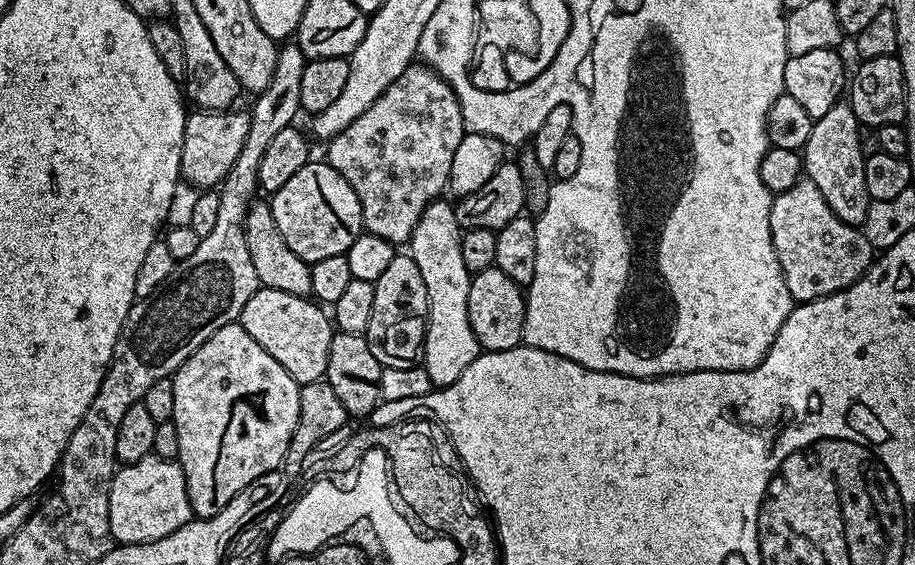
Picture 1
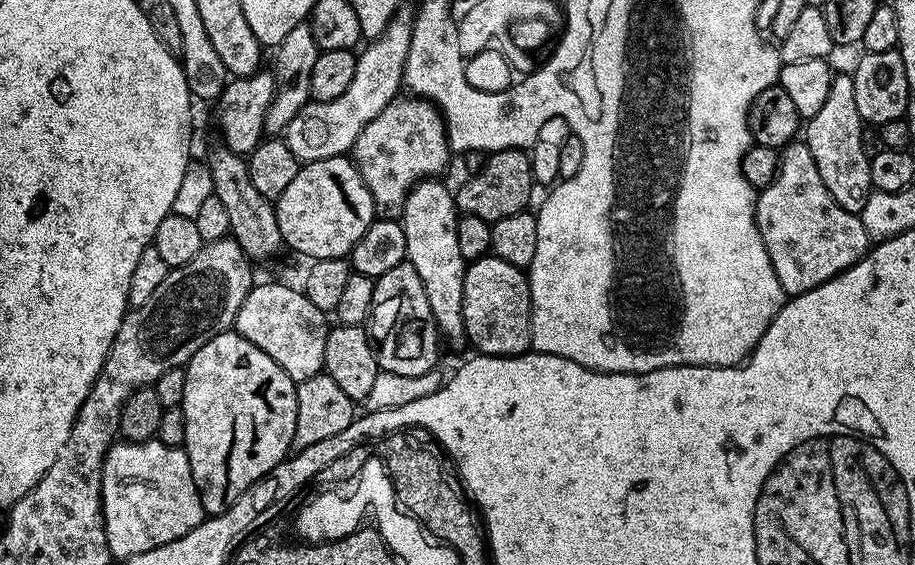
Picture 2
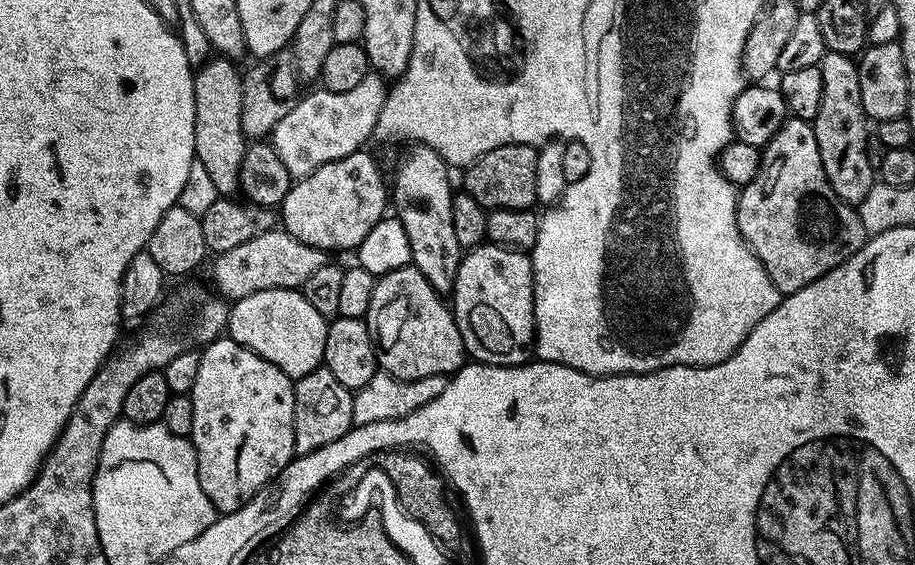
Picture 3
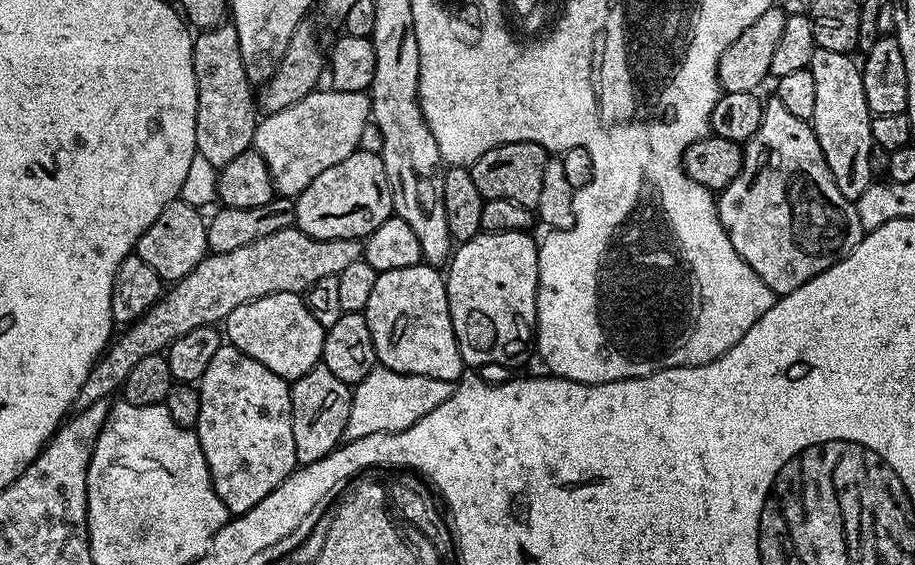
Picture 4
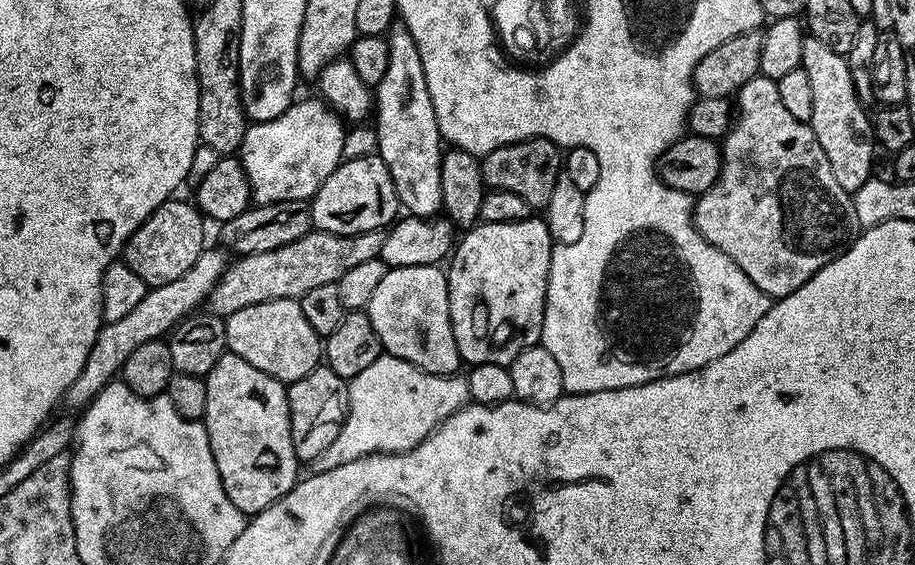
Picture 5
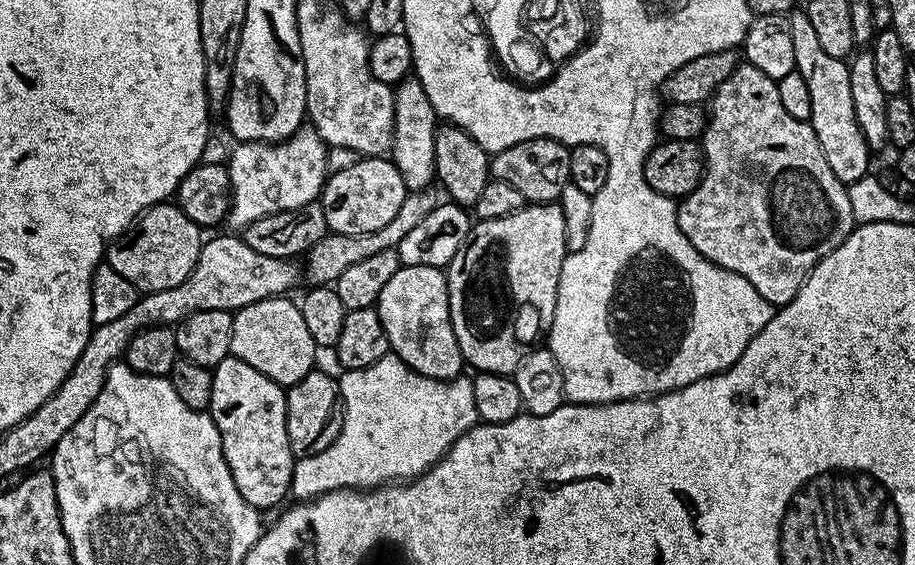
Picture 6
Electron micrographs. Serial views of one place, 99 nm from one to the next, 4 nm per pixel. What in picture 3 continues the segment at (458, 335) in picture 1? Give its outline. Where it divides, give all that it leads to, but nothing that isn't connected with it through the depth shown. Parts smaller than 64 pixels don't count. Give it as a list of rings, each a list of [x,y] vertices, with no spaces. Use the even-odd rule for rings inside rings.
[[[412,146],[408,157],[396,168],[396,181],[391,181],[390,196],[394,201],[395,215],[406,226],[406,238],[410,238],[412,264],[441,294],[451,293],[458,266],[462,259],[462,250],[458,246],[458,237],[454,234],[454,221],[450,215],[450,206],[454,187],[448,181],[449,165],[430,146]]]

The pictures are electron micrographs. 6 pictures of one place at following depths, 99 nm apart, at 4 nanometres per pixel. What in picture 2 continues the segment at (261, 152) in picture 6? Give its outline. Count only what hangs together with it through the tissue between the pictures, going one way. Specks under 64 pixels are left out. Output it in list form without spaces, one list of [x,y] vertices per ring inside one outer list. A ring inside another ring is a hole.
[[[401,10],[397,12],[395,18],[386,26],[386,30],[382,30],[380,37],[371,41],[364,53],[361,51],[357,55],[354,82],[350,82],[349,88],[346,89],[346,94],[341,94],[339,98],[334,98],[334,102],[312,100],[305,108],[298,110],[294,122],[290,122],[290,126],[284,129],[282,133],[282,139],[288,143],[297,160],[307,162],[345,155],[354,146],[358,134],[362,134],[362,130],[366,130],[366,124],[374,122],[374,118],[378,118],[378,114],[382,114],[382,110],[386,110],[386,106],[401,95],[404,82],[404,67],[406,66],[406,58],[410,54],[413,19],[414,16],[411,11]]]

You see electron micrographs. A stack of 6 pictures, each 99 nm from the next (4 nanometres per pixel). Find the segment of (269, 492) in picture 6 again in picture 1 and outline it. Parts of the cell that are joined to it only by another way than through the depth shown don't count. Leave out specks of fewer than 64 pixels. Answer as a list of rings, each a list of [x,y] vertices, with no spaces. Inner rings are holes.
[[[238,322],[222,326],[218,334],[210,334],[210,338],[206,338],[206,342],[202,342],[202,346],[198,346],[198,350],[194,350],[194,354],[190,354],[186,362],[182,362],[175,376],[171,377],[171,382],[174,386],[174,414],[171,422],[178,430],[178,463],[186,478],[186,494],[190,498],[193,517],[209,520],[223,510],[226,502],[234,498],[234,494],[246,490],[246,486],[250,486],[256,479],[285,463],[294,426],[298,426],[300,385],[294,378],[290,378],[290,374],[286,374],[286,370],[282,370],[282,366],[278,366],[278,362],[274,362],[274,358],[270,358],[270,354],[266,354],[266,350],[262,350],[262,346],[258,346],[258,342],[254,342],[254,338],[250,338],[250,334],[246,334],[246,330]]]

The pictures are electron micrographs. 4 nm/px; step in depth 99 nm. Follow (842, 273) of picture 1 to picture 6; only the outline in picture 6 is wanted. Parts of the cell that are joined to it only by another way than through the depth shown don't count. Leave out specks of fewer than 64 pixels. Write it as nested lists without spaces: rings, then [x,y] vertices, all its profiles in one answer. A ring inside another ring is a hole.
[[[741,63],[726,82],[716,87],[706,115],[708,124],[702,137],[704,176],[699,186],[679,201],[678,226],[698,254],[719,268],[742,274],[766,302],[786,305],[796,297],[812,267],[851,234],[856,219],[850,210],[848,189],[834,178],[811,123],[786,114],[776,81],[766,78],[762,70]]]

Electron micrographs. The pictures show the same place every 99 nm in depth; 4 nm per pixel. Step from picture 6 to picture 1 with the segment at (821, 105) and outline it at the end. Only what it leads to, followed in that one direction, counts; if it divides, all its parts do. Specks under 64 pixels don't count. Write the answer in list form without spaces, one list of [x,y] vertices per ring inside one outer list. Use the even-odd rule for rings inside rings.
[[[841,102],[830,106],[826,114],[813,119],[810,138],[802,149],[804,176],[818,186],[818,194],[826,198],[826,206],[830,206],[830,210],[834,210],[842,222],[857,226],[863,225],[870,203],[864,173],[866,148],[860,145],[860,131],[862,125],[851,104]]]

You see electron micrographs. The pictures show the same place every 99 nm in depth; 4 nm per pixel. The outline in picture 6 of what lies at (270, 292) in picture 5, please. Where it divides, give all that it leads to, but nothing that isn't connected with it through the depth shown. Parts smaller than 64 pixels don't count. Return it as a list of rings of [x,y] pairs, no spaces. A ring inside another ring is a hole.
[[[439,186],[417,188],[409,191],[398,214],[394,214],[394,218],[390,218],[390,222],[386,222],[386,226],[382,226],[382,230],[370,230],[370,234],[329,232],[303,257],[303,279],[305,281],[308,279],[307,283],[312,286],[335,285],[336,280],[342,278],[342,273],[349,266],[354,266],[356,263],[362,262],[363,259],[370,258],[373,254],[380,254],[382,250],[396,249],[402,242],[402,238],[406,238],[406,234],[410,234],[410,230],[414,230],[414,226],[418,226],[418,222],[422,222],[422,218],[426,218],[426,214],[430,214],[430,210],[438,210],[438,206],[447,203],[449,203],[448,191],[444,188]]]

